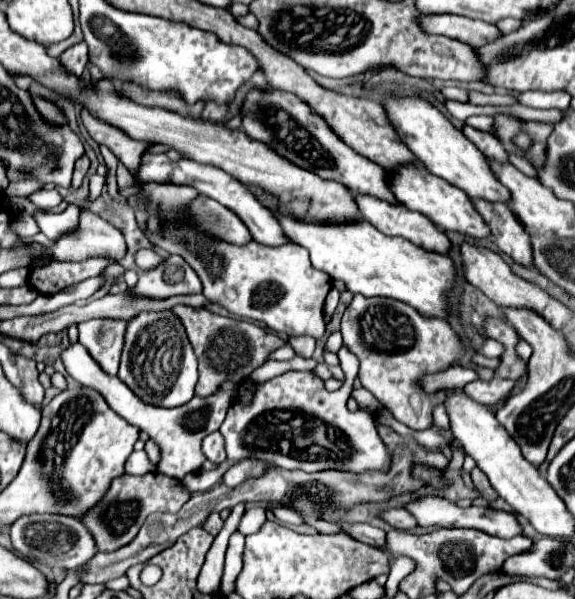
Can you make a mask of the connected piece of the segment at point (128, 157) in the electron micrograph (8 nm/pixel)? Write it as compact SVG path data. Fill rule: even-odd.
M82 109L82 121L90 137L98 143L104 143L116 155L116 159L130 171L130 175L136 177L142 155L152 147L152 143L130 139L122 129L106 123L104 119L94 117L88 109Z

